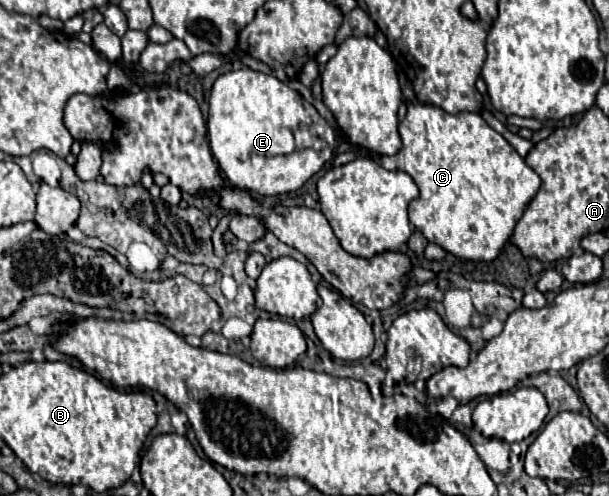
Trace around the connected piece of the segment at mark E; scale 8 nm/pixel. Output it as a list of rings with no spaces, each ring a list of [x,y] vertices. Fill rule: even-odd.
[[[240,68],[218,76],[208,100],[210,148],[230,184],[260,196],[296,192],[324,168],[336,148],[330,124],[316,108],[272,74]]]

